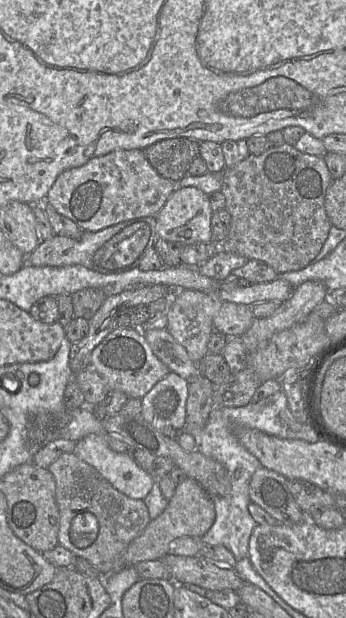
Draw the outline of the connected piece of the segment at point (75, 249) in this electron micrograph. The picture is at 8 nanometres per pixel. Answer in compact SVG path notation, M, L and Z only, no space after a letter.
M156 216L140 217L100 231L84 231L78 238L55 235L42 241L26 256L26 264L35 267L82 265L103 274L122 273L137 268L148 250L153 248L157 238Z

